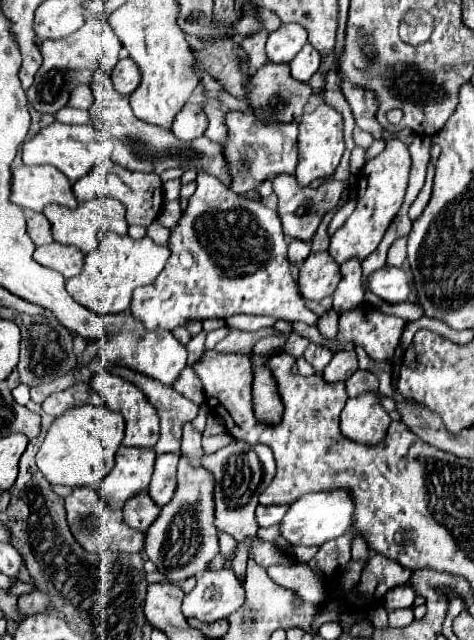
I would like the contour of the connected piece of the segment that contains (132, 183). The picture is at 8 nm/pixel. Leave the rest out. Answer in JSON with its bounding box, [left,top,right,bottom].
[74,159,164,227]

